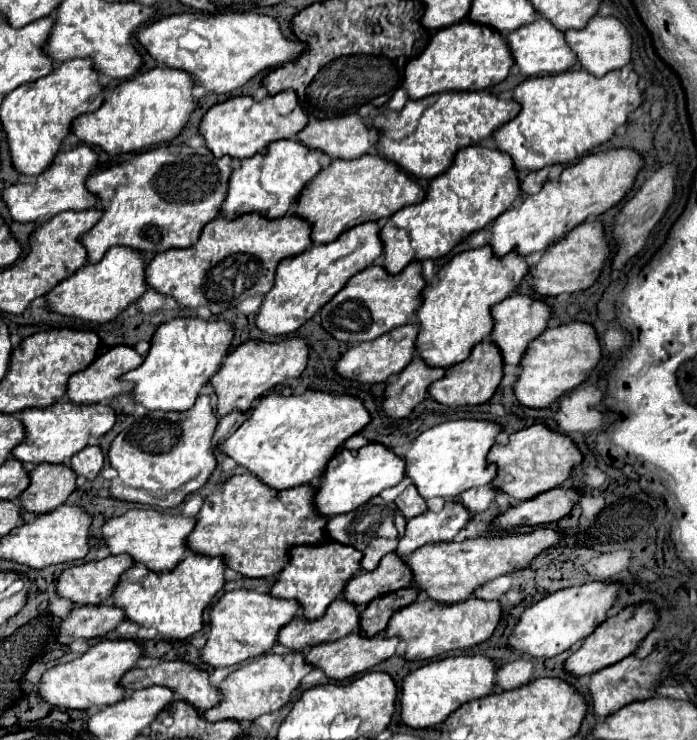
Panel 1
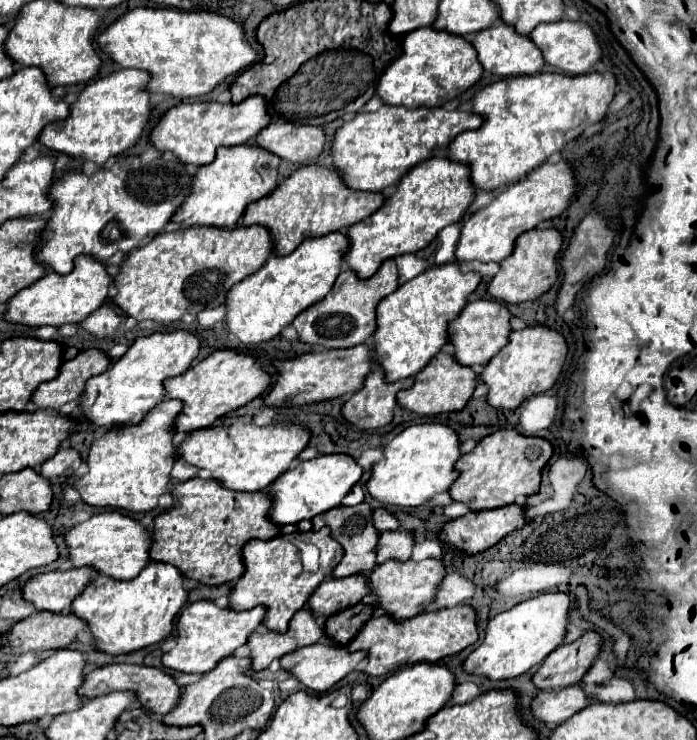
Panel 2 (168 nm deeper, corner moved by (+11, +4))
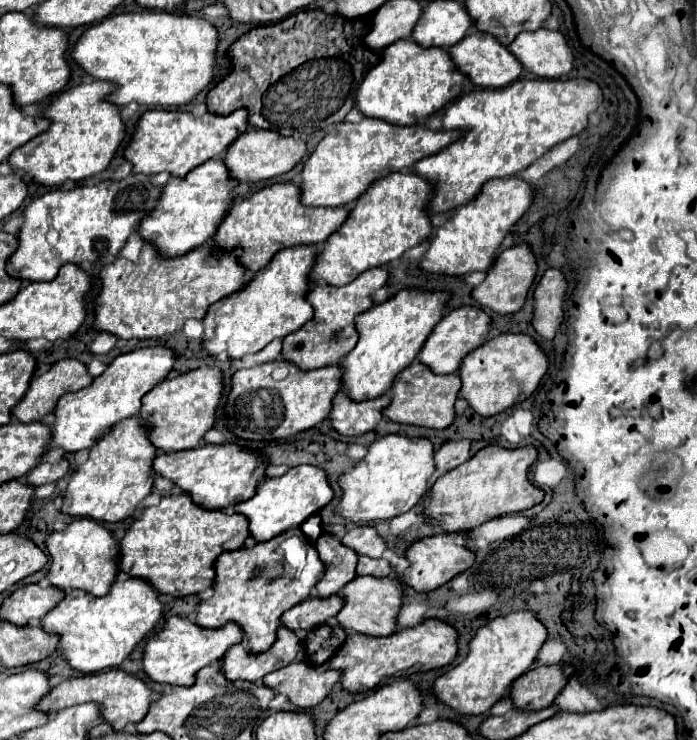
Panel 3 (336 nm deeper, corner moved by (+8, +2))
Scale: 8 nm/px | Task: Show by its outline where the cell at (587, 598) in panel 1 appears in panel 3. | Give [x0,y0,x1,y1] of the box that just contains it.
[434,610,548,714]

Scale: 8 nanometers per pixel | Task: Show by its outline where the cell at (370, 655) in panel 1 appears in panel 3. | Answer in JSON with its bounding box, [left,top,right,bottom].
[264,660,342,710]

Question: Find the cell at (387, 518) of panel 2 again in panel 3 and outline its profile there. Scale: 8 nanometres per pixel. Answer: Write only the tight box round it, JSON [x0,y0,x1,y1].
[342,526,388,558]

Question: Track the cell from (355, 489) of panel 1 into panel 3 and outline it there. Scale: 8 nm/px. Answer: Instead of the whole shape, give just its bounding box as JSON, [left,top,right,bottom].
[234,464,334,542]

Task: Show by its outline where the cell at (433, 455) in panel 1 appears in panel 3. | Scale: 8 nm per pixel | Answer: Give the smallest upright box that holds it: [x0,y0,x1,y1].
[336,434,434,522]

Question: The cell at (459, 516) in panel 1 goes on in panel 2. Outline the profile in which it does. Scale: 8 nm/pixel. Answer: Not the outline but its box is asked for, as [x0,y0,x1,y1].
[377,530,413,562]

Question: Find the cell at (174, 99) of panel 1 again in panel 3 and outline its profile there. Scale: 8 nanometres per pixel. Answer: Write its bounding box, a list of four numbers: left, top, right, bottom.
[8,80,126,186]

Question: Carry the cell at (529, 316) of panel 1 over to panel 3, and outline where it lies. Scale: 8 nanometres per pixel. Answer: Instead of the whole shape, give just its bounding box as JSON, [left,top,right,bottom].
[420,306,492,374]

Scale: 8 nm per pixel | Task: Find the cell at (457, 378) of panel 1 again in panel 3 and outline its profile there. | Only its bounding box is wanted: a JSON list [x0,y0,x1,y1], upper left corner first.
[384,360,462,428]

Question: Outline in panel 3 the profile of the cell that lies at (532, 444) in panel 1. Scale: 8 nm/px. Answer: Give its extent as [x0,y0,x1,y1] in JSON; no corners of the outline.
[424,446,544,532]

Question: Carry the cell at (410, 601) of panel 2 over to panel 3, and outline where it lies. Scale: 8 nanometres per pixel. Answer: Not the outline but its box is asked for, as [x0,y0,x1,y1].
[338,576,406,636]

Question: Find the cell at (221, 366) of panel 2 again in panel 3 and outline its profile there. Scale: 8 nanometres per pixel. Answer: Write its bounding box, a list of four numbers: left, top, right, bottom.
[140,366,224,452]

